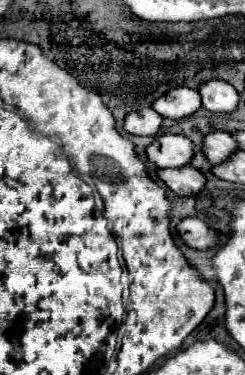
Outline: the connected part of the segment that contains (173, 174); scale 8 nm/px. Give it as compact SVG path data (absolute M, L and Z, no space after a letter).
M193 166L181 168L163 168L157 170L157 176L165 182L165 186L175 192L177 196L191 196L197 194L205 186L205 176Z

